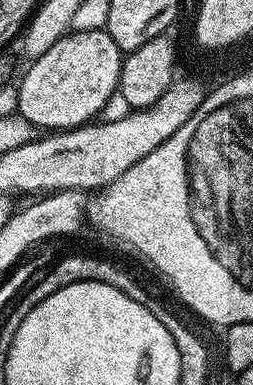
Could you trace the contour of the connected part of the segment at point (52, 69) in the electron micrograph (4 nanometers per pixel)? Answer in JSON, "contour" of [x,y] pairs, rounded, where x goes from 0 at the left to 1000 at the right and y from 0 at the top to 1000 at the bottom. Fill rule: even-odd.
{"contour":[[[356,78],[352,83],[273,81],[182,140],[138,148],[111,177],[111,190],[95,197],[95,210],[75,210],[79,231],[79,286],[75,299],[95,301],[126,325],[158,338],[265,338],[308,332],[324,322],[352,319],[372,304],[391,299],[403,275],[462,236],[474,216],[474,169],[482,164],[482,138],[474,125],[435,99],[423,78],[391,83]]]}

